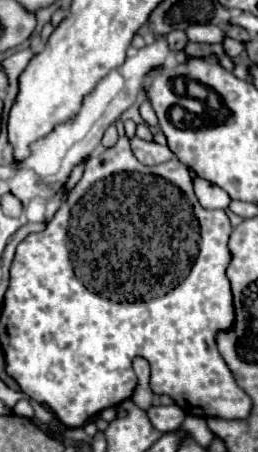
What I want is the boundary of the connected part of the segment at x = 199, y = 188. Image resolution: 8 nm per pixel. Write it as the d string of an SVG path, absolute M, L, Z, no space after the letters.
M195 178L193 182L195 182L195 194L203 208L223 208L225 210L229 206L231 198L223 188L211 184L205 178Z

